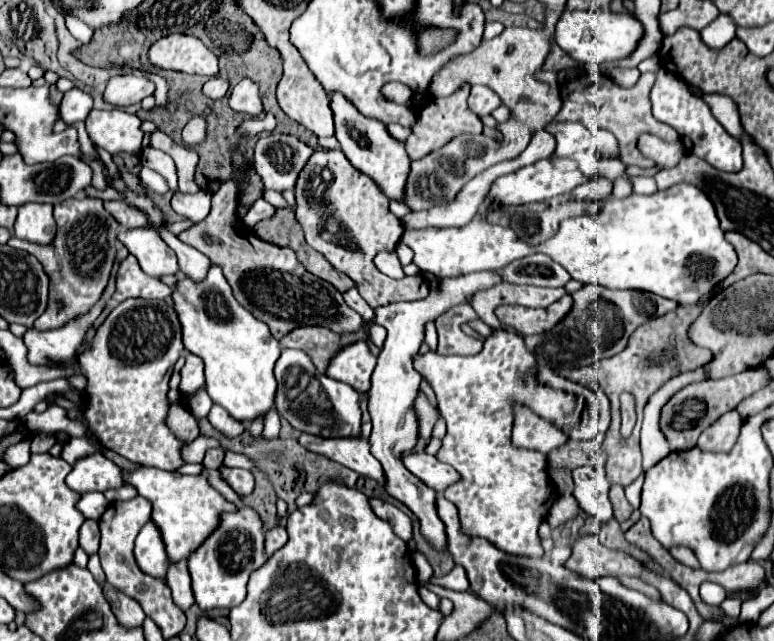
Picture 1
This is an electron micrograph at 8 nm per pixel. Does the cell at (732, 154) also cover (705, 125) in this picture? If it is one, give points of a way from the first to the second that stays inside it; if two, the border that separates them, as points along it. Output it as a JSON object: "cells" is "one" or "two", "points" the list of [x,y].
{"cells":"one","points":[[726,157]]}

